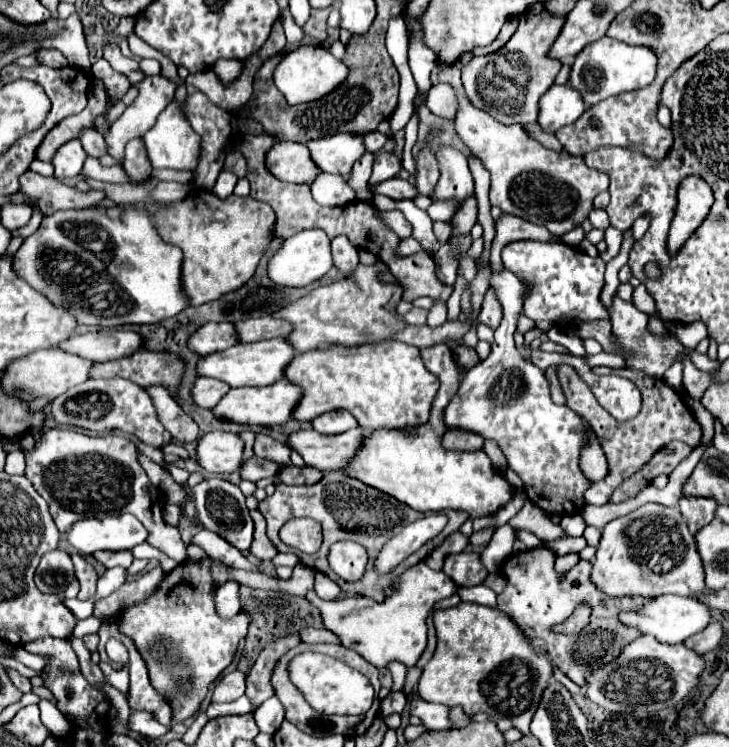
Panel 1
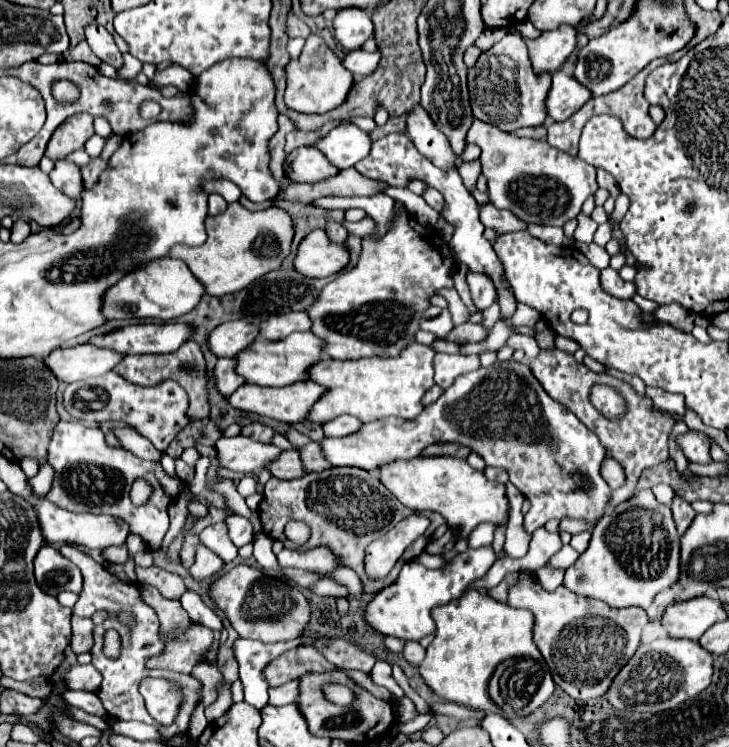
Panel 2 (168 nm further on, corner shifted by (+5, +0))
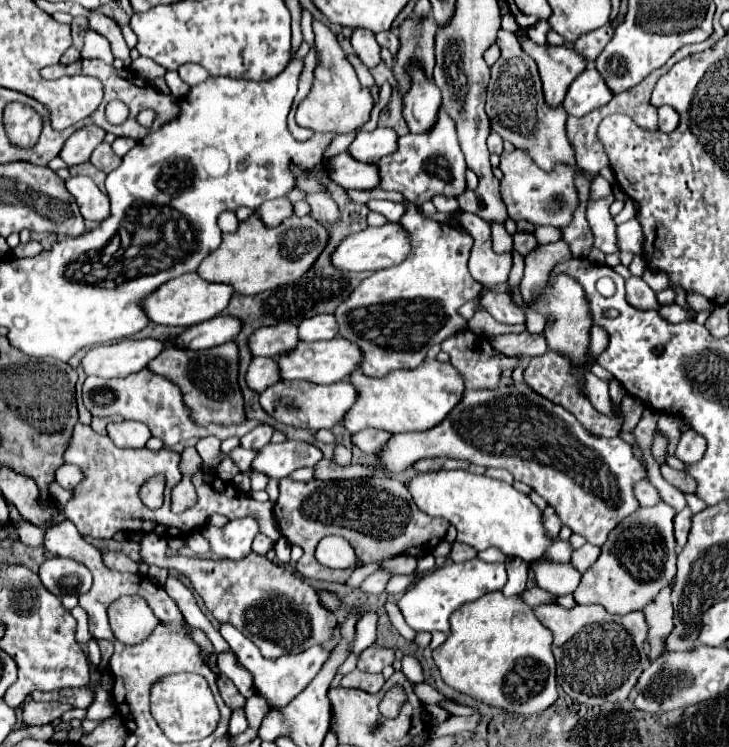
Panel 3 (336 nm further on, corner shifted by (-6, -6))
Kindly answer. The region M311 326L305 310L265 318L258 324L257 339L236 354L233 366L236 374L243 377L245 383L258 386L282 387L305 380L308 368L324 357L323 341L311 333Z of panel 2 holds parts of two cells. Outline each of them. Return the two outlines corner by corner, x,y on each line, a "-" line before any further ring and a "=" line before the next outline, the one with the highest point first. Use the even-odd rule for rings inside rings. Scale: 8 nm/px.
305,310
273,314
259,322
257,336
263,340
284,339
294,332
311,331
311,326
311,319
=
311,331
294,332
284,339
263,340
259,337
248,345
246,349
236,354
236,374
245,379
245,383
258,386
282,387
291,385
307,378
308,368
316,363
316,360
324,357
323,341

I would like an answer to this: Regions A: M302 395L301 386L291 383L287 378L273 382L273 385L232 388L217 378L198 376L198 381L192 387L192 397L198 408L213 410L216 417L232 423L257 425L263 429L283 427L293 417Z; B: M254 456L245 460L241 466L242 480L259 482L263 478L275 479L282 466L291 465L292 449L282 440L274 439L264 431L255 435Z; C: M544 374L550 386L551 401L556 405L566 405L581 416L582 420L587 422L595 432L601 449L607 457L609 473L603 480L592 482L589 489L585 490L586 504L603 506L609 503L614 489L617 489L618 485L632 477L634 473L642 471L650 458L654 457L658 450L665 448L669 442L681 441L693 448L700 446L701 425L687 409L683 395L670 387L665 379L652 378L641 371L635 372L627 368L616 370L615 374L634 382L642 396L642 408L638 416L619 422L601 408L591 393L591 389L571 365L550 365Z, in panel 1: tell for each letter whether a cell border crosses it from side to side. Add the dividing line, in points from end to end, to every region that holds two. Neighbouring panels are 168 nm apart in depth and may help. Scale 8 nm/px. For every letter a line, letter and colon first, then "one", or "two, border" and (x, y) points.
A: two, border (231, 387), (221, 398), (213, 409)
B: two, border (254, 456), (265, 457), (282, 465)
C: two, border (557, 366), (555, 374), (562, 389), (565, 404)

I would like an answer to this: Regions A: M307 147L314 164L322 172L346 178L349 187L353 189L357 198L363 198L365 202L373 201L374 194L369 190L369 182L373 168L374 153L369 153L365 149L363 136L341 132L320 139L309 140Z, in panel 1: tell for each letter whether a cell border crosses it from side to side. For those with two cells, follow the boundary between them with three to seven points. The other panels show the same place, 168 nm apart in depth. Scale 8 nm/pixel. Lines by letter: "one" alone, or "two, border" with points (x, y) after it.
A: two, border (368, 152), (352, 166), (347, 178)

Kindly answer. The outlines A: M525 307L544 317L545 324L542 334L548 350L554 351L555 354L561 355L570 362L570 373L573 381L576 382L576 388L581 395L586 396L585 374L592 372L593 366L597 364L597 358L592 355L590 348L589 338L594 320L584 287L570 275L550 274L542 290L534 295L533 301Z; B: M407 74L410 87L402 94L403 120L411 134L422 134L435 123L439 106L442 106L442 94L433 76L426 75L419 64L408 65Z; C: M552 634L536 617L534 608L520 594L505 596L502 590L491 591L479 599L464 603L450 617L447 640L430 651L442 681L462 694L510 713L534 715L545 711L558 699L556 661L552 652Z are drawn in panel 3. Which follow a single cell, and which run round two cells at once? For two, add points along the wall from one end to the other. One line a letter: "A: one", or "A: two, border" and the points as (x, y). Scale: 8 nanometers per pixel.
A: one
B: one
C: one

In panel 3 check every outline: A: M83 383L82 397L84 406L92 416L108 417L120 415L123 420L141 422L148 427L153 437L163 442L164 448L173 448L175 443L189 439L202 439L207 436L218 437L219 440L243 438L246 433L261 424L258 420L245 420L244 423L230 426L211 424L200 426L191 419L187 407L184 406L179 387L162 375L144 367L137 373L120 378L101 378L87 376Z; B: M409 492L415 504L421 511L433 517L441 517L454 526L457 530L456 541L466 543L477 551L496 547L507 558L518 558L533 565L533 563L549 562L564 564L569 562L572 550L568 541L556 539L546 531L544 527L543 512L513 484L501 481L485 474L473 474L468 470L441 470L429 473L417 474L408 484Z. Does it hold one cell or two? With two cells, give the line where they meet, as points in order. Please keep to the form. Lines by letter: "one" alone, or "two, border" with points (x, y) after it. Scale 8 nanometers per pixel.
A: one
B: two, border (557, 539), (547, 550), (539, 560)

